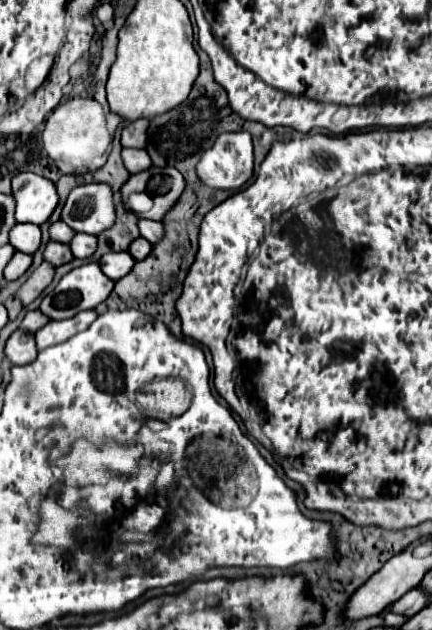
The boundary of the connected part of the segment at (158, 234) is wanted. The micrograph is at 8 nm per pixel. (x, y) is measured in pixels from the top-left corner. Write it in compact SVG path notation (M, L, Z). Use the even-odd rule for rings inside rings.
M139 220L139 230L141 230L141 236L151 244L157 244L163 238L163 222Z

